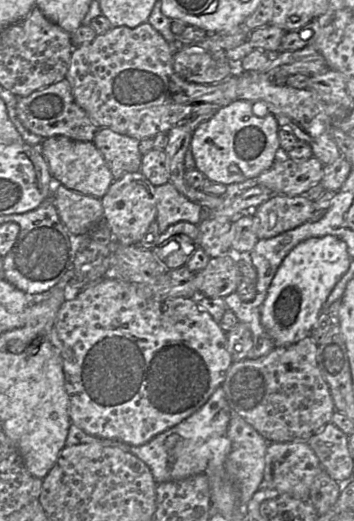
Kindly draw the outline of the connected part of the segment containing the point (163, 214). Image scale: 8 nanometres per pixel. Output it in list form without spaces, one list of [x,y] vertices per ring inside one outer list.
[[[169,181],[155,187],[155,201],[160,234],[177,222],[198,225],[202,220],[202,207],[182,195]]]

